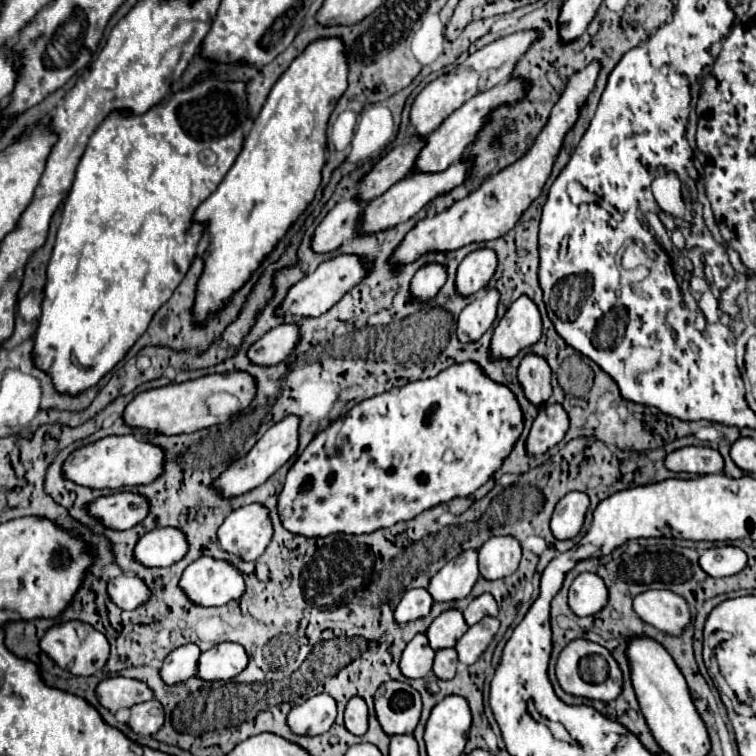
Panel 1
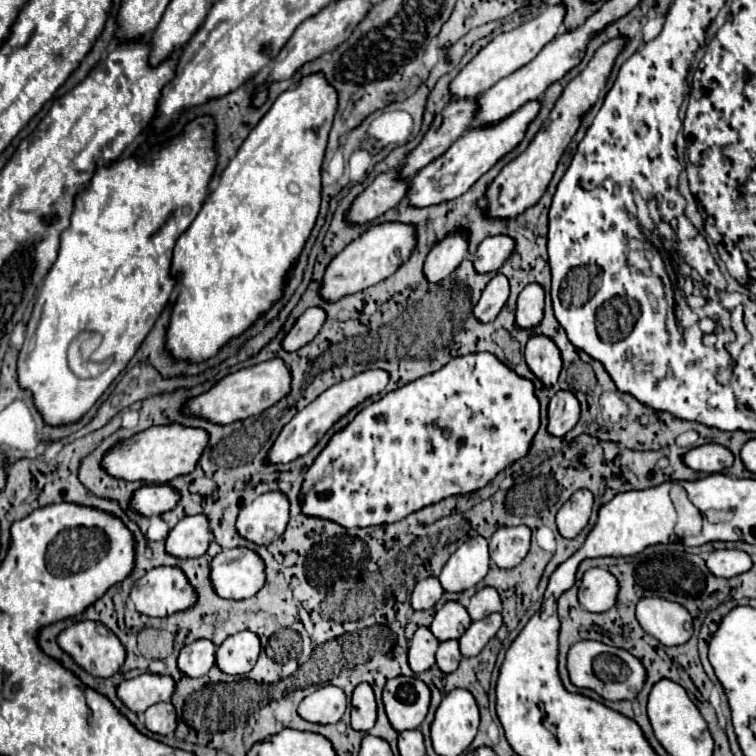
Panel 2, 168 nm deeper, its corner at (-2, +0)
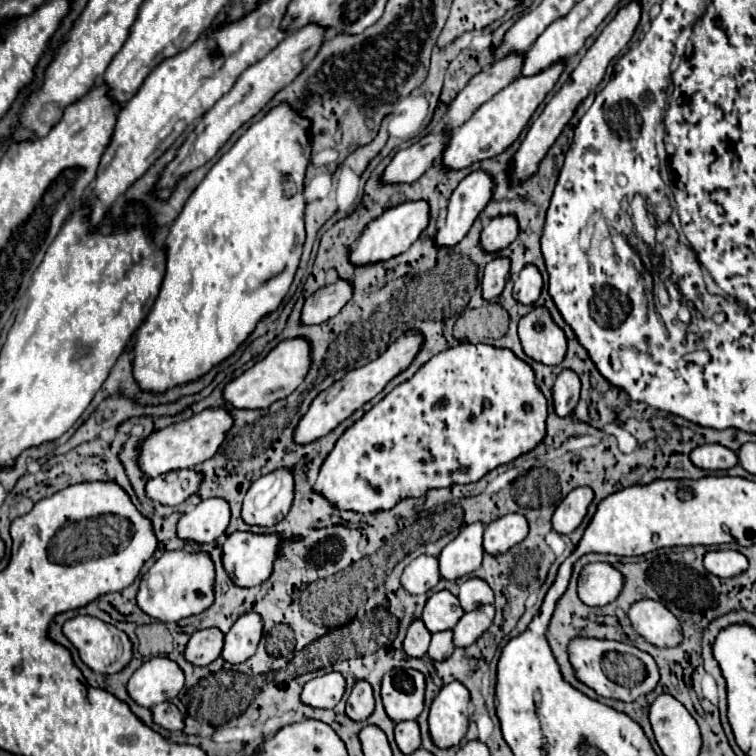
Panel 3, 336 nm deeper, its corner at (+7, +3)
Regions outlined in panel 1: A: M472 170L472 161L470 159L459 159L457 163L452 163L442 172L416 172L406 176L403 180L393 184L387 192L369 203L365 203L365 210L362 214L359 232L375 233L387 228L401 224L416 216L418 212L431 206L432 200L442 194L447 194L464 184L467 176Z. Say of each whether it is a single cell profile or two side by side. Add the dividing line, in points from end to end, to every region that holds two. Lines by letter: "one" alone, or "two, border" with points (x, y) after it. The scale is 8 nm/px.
A: one

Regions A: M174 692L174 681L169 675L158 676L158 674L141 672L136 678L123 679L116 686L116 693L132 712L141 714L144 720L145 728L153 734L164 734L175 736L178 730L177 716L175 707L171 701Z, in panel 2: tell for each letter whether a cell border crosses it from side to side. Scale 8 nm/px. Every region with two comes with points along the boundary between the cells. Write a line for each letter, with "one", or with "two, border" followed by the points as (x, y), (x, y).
A: two, border (170, 700), (157, 701), (141, 714)

